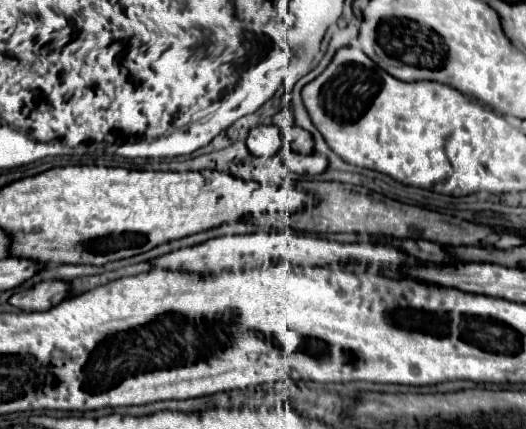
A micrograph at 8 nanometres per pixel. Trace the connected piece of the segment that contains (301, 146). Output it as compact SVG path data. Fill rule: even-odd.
M307 132L291 134L289 144L291 144L291 148L293 148L295 152L299 152L299 154L309 154L309 152L313 152L313 138L311 138L311 134L307 134Z

